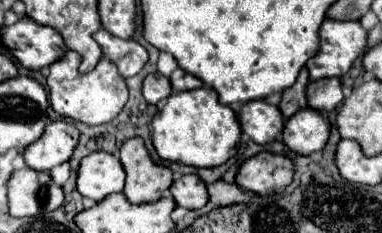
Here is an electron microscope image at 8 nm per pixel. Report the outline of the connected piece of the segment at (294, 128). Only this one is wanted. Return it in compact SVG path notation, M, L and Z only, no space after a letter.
M302 108L284 126L282 142L298 156L308 156L326 146L330 134L330 124L322 114Z

